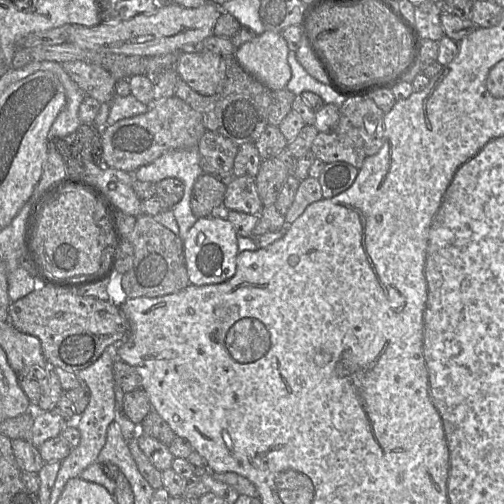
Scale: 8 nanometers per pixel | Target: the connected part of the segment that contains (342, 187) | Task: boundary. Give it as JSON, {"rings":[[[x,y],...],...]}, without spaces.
{"rings":[[[346,162],[326,164],[318,181],[324,199],[331,199],[347,190],[354,182],[359,170]]]}

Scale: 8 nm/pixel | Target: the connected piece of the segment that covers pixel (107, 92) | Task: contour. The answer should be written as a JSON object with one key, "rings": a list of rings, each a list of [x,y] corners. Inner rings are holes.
{"rings":[[[66,61],[61,65],[86,96],[94,96],[101,104],[114,98],[117,80],[106,69],[83,61]]]}

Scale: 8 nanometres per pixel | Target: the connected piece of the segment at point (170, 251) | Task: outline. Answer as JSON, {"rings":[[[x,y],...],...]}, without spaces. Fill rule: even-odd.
{"rings":[[[141,214],[136,217],[129,241],[134,249],[133,264],[122,275],[121,280],[128,299],[165,296],[176,293],[190,284],[185,266],[184,242],[171,230],[158,223],[153,216]]]}

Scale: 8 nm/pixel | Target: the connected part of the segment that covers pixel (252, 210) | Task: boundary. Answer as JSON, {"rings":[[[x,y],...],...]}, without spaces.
{"rings":[[[234,177],[226,183],[223,206],[227,210],[259,215],[264,206],[257,191],[255,177]]]}

